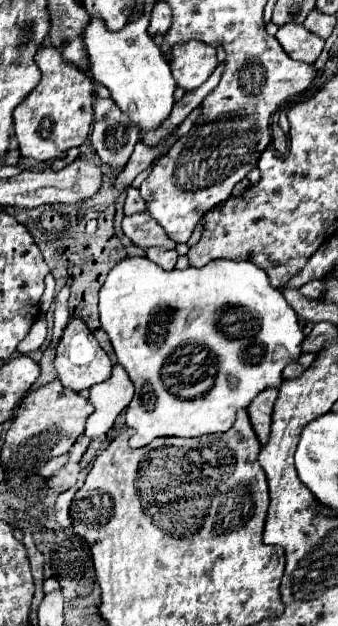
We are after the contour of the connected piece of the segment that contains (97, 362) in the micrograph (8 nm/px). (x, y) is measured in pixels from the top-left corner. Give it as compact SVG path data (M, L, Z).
M82 318L70 320L68 326L64 328L64 334L62 334L58 350L56 350L54 366L58 370L60 382L66 388L76 390L76 392L80 392L84 388L90 388L94 384L100 384L100 382L108 380L110 374L112 374L112 362L110 362L108 354L102 350L102 346L94 338L94 334L88 330L88 326L82 322Z

